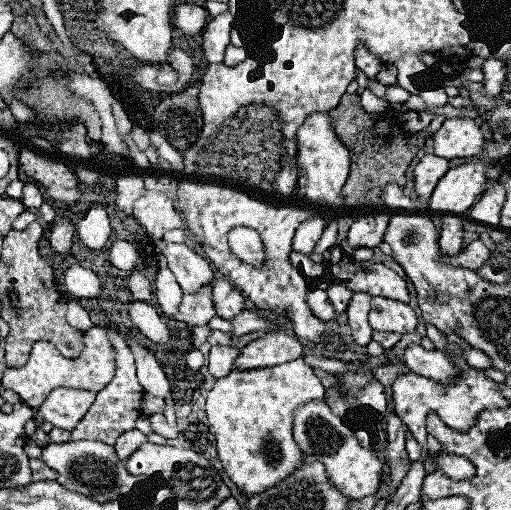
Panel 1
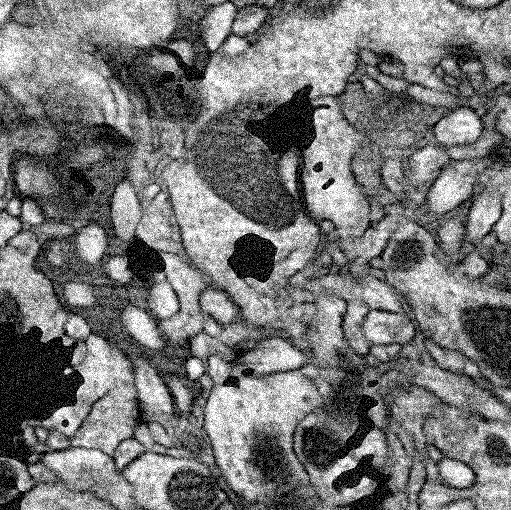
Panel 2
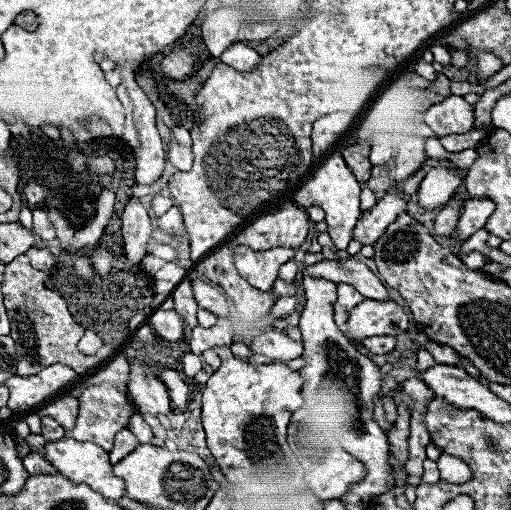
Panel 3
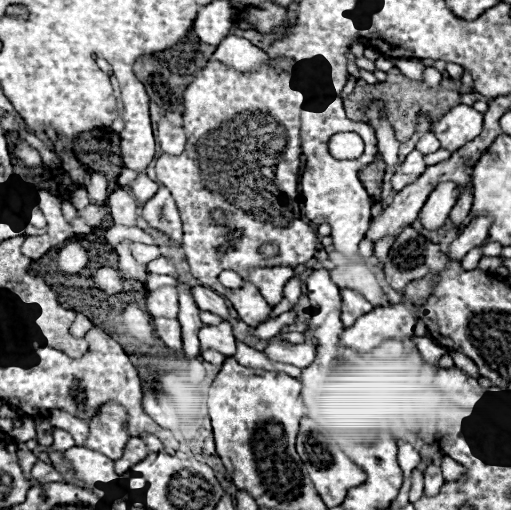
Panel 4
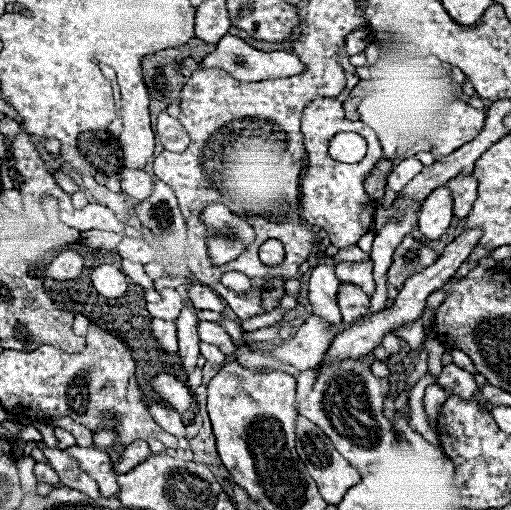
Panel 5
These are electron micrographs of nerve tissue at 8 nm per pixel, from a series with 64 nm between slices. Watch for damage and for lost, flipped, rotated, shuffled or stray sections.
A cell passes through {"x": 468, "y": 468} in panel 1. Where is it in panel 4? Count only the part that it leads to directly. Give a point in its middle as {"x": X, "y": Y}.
{"x": 451, "y": 471}

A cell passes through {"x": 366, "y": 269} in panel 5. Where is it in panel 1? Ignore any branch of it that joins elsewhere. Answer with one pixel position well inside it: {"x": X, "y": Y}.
{"x": 378, "y": 281}

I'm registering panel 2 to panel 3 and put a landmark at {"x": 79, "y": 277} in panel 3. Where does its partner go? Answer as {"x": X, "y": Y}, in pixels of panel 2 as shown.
{"x": 66, "y": 261}

